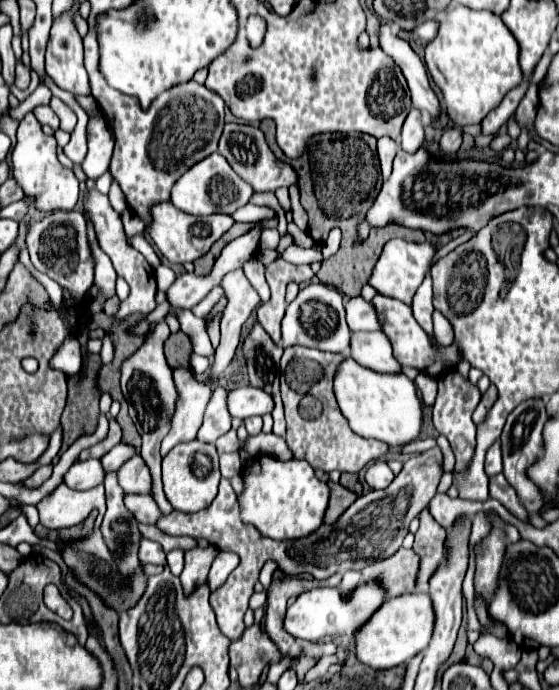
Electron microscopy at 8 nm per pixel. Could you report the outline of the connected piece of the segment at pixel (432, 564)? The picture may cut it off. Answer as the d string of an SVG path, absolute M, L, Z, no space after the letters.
M428 507L422 509L418 517L420 517L420 527L414 535L414 551L422 557L418 573L418 589L426 591L430 575L436 571L436 565L444 559L446 529L434 521Z

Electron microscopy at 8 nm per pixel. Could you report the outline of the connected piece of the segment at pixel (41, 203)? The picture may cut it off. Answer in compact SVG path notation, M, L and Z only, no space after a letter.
M32 113L24 117L16 131L16 145L10 155L12 177L18 187L24 191L26 199L32 199L38 211L72 211L78 201L78 179L72 169L66 169L56 157L56 139L52 135L44 135L40 123Z

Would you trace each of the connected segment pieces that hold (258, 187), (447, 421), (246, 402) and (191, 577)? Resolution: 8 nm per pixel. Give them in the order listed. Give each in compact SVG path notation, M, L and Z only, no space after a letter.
M228 123L224 127L224 133L220 137L220 145L218 151L222 157L226 157L226 161L232 165L232 169L244 177L244 181L248 181L248 185L252 185L254 193L264 193L264 191L276 191L278 187L290 187L298 183L298 175L292 169L292 165L282 163L280 159L274 157L274 153L270 151L270 147L266 145L264 133L258 127L250 127L250 125L236 125L236 123Z
M452 369L444 373L444 377L438 379L438 397L432 407L432 421L440 435L444 435L450 441L450 447L456 455L456 471L466 469L468 461L474 455L476 447L476 425L472 421L472 411L476 409L480 401L480 391L476 385L472 385L466 377L460 375L458 369Z
M240 385L228 391L228 413L236 419L248 419L272 411L272 397L258 387Z
M214 545L206 547L206 549L196 547L196 549L186 551L186 555L184 555L186 557L186 565L184 565L184 571L180 575L184 595L190 595L196 587L200 587L206 581L210 565L212 565L216 553L218 553L218 549Z

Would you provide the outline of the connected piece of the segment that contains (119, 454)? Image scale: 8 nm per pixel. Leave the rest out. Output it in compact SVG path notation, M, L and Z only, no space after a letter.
M120 443L120 445L116 445L112 451L108 451L102 459L100 459L100 463L104 465L104 471L106 473L110 473L110 471L116 471L126 459L130 459L134 455L134 449L130 447L130 445L124 445L124 443Z

